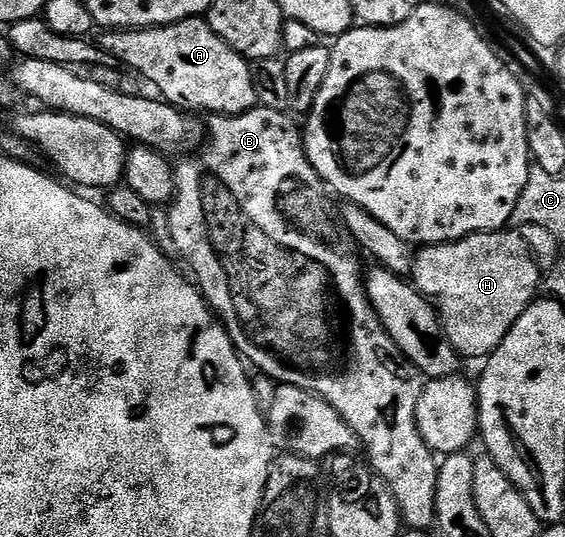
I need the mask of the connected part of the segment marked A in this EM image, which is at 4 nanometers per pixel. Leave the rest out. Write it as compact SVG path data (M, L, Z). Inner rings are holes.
M204 18L184 19L178 23L168 23L166 27L109 29L102 35L105 36L99 39L99 45L109 55L110 60L141 75L147 81L155 81L155 85L159 85L161 99L178 109L188 109L190 112L209 111L210 116L242 115L243 112L258 106L255 81L251 81L250 60L231 49L229 42L219 38Z

